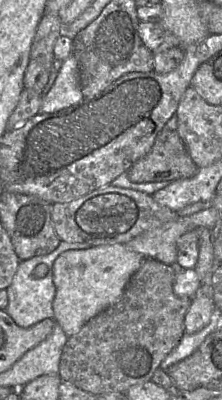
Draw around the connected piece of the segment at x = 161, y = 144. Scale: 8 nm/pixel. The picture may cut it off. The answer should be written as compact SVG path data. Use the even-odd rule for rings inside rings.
M162 129L151 150L127 171L135 183L174 182L193 177L198 166L176 130Z

